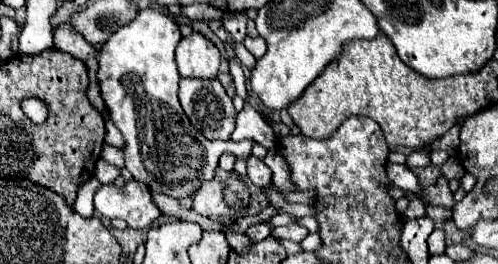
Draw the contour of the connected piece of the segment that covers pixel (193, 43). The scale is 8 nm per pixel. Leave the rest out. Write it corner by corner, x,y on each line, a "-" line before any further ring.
193,32
189,38
183,38
179,42
175,60
183,78
213,80
219,72
221,54
211,40
207,40
199,32

